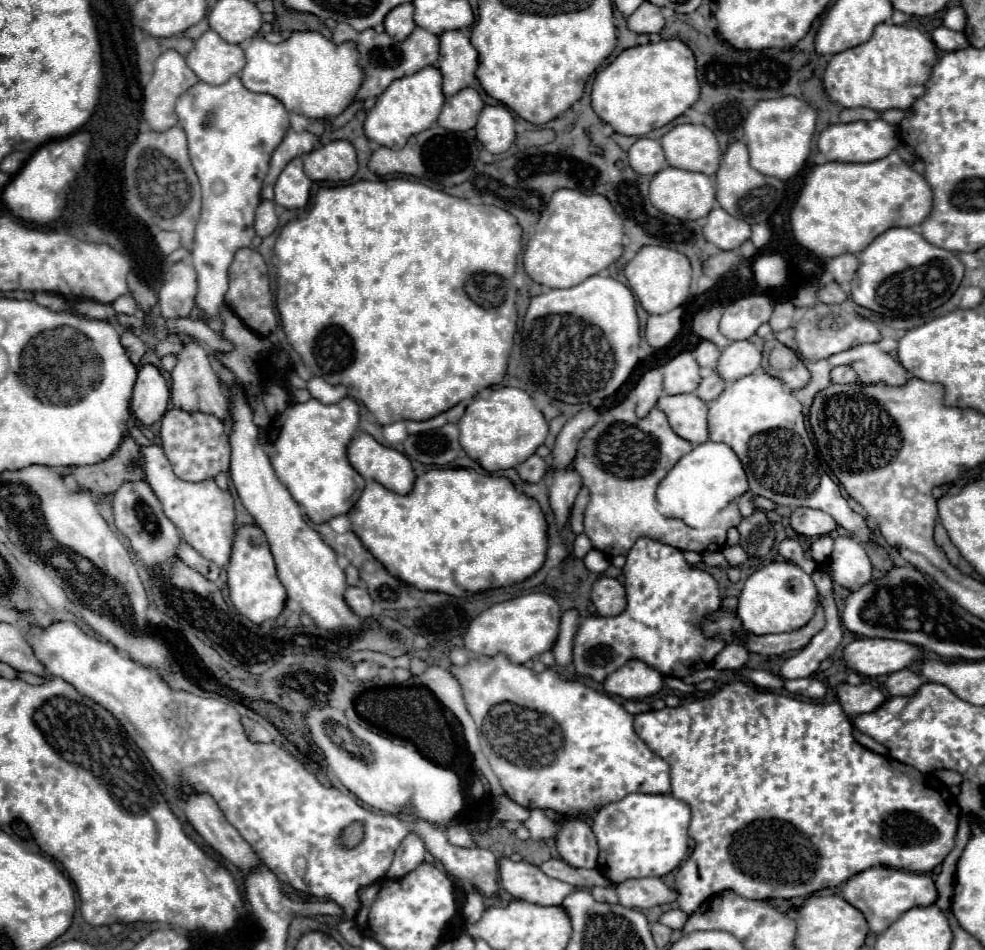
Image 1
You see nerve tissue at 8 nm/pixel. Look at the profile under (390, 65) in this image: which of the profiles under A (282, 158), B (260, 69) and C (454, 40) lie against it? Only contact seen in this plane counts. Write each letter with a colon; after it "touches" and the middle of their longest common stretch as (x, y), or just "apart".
A: apart
B: touches (358, 61)
C: touches (438, 50)

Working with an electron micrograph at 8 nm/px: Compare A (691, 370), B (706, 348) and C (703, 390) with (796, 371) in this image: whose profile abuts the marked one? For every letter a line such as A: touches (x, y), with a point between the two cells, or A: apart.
A: apart
B: apart
C: apart

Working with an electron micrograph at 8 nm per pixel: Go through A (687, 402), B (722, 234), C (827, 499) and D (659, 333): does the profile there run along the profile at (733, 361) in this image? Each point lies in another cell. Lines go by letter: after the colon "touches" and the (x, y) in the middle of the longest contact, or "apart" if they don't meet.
A: apart
B: apart
C: touches (745, 375)
D: apart

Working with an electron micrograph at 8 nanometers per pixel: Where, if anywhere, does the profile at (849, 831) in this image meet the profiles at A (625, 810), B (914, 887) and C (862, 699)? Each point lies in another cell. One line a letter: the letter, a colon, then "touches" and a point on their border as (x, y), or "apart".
A: touches (690, 810)
B: touches (878, 865)
C: touches (845, 713)

